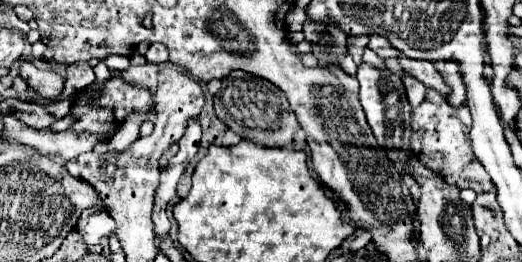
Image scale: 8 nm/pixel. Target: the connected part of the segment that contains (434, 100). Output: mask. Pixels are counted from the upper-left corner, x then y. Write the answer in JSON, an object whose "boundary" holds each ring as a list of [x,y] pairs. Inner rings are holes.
{"boundary":[[[427,90],[427,96],[419,108],[413,110],[413,142],[411,150],[415,150],[415,156],[423,166],[431,166],[431,170],[439,170],[449,186],[459,188],[471,188],[477,194],[493,190],[493,182],[483,170],[483,164],[475,158],[471,150],[469,130],[471,130],[471,114],[467,106],[455,110],[447,104],[447,100],[441,94],[435,94],[435,90]]]}

